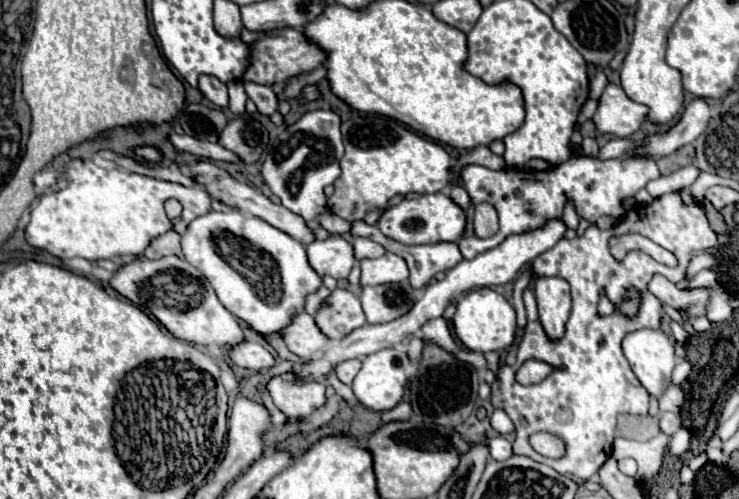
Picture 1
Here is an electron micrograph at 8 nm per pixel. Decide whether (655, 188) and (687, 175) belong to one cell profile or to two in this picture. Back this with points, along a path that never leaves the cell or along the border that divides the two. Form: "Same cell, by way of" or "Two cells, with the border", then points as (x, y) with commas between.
Same cell, by way of (672, 182)

